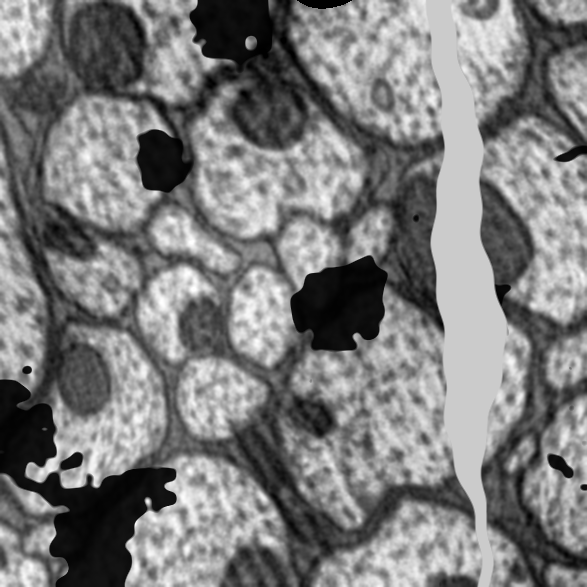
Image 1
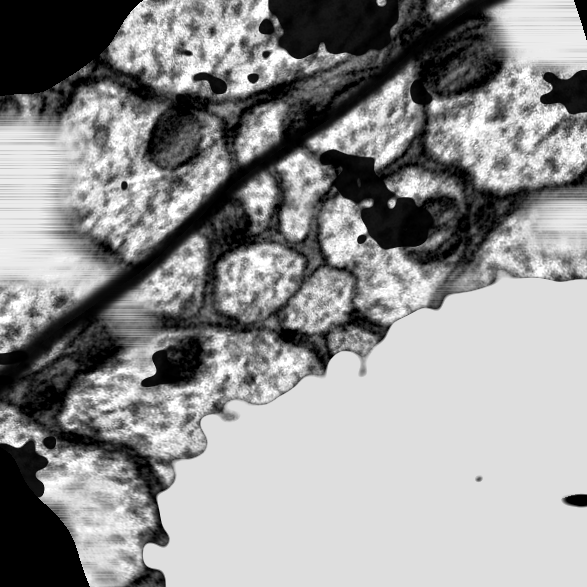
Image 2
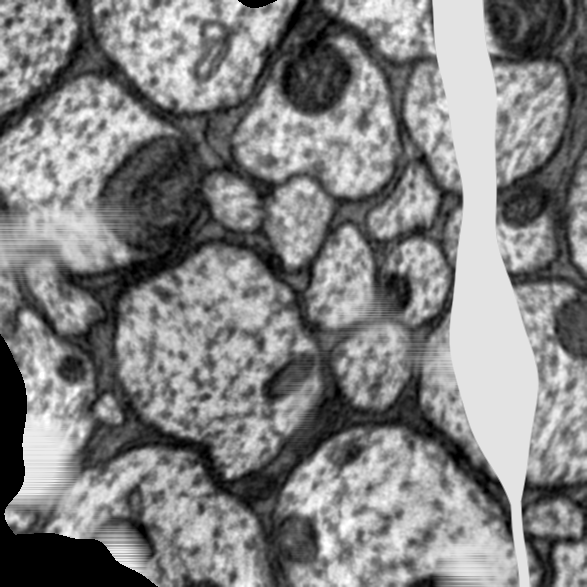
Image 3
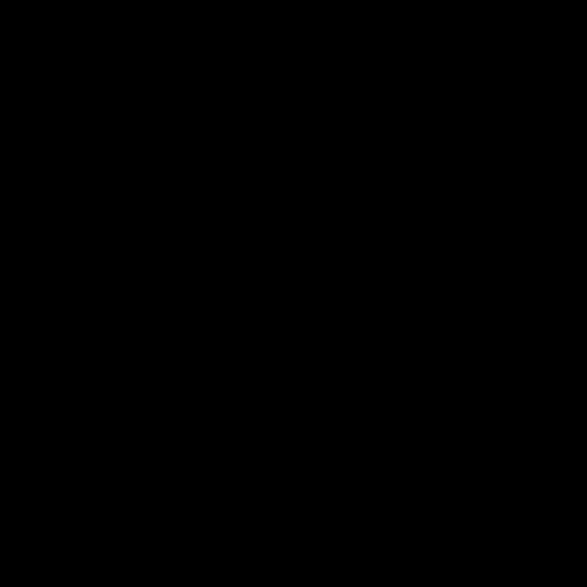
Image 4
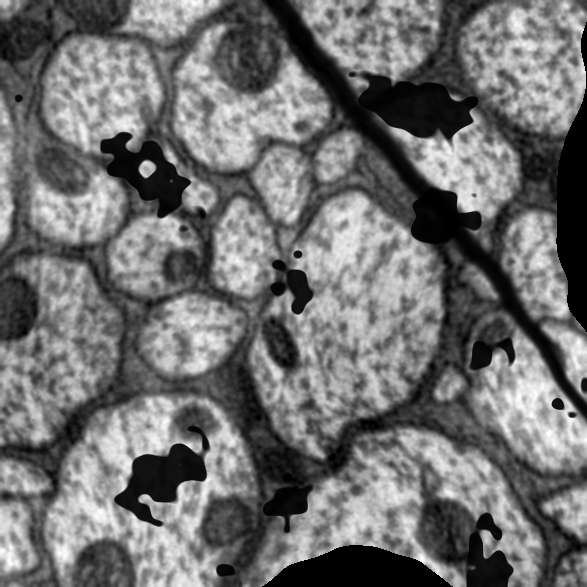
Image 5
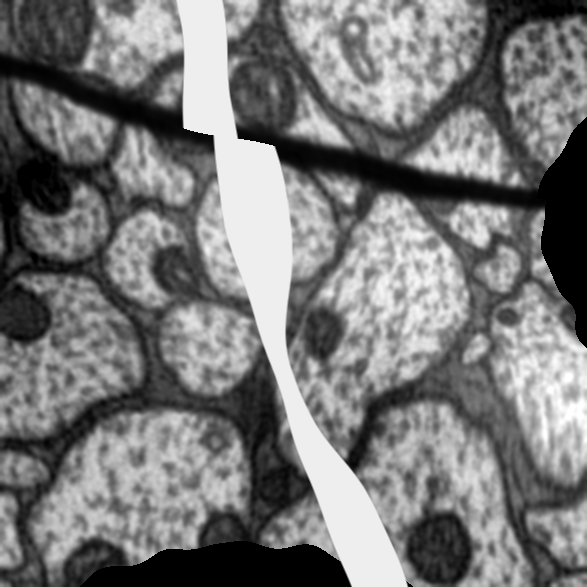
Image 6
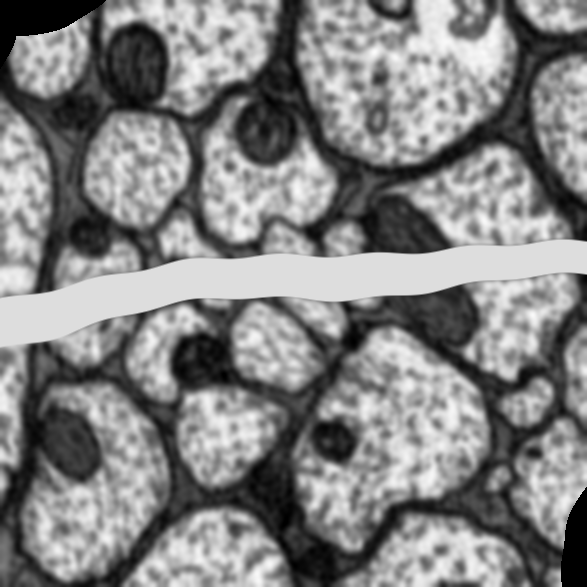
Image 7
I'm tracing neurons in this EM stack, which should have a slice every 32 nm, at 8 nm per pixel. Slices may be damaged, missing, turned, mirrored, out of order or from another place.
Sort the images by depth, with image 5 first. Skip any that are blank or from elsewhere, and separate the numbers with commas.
5, 3, 6, 2, 7, 1

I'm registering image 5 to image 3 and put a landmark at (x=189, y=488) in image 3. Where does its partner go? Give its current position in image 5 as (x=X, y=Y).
(x=369, y=473)

